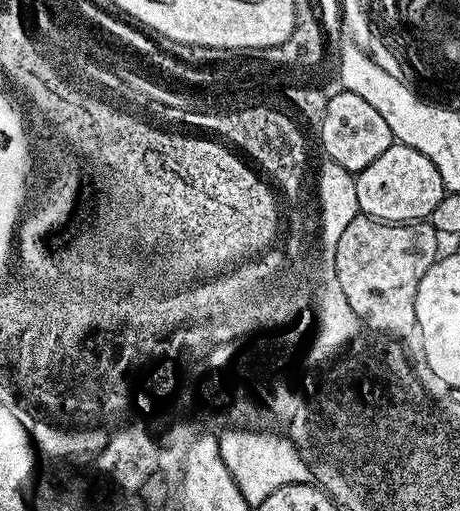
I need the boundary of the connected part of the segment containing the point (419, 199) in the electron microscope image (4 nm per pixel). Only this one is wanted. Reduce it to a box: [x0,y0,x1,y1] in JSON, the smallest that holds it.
[354,144,444,222]

